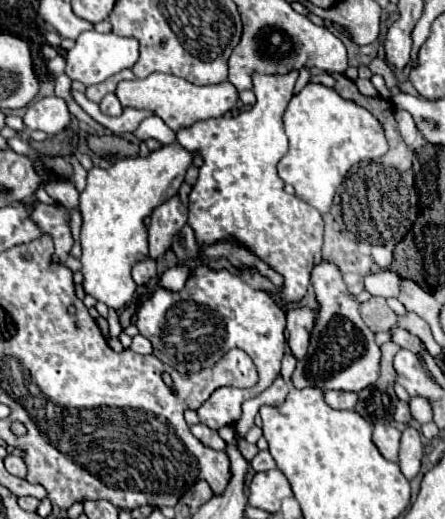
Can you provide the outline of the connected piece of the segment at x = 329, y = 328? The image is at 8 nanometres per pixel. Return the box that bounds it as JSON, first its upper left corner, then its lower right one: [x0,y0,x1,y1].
[292,263,380,393]

